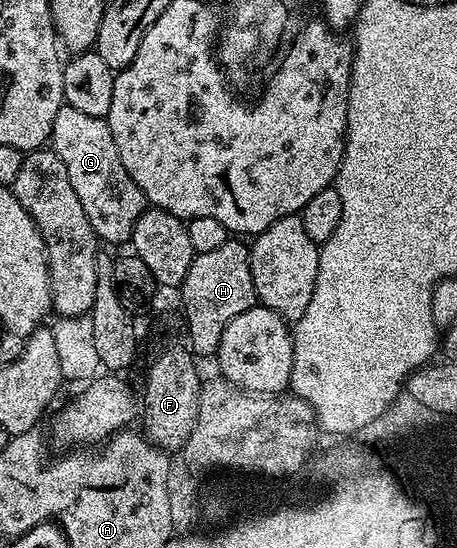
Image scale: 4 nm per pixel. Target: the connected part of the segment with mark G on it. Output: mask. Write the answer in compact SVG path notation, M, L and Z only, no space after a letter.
M64 103L59 114L55 114L51 147L67 166L67 178L71 178L75 194L79 194L79 203L83 205L87 222L91 222L98 241L105 243L106 240L109 244L132 241L135 222L147 211L147 201L143 190L135 186L131 174L123 170L123 162L119 162L119 150L115 150L108 119L82 114Z

